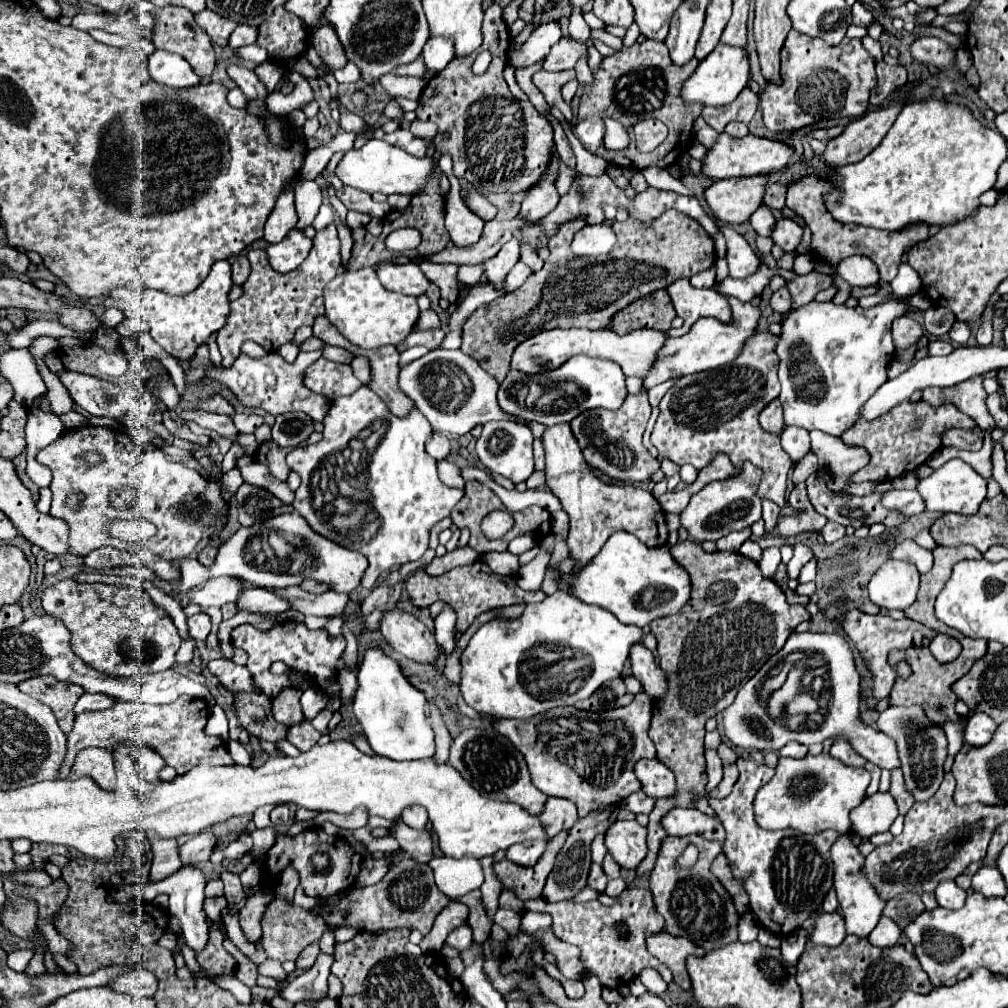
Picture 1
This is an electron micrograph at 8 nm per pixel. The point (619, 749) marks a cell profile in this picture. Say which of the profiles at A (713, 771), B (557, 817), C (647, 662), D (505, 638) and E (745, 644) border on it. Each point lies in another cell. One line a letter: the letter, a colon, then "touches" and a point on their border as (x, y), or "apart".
A: apart
B: touches (568, 800)
C: touches (648, 695)
D: touches (537, 713)
E: touches (648, 730)

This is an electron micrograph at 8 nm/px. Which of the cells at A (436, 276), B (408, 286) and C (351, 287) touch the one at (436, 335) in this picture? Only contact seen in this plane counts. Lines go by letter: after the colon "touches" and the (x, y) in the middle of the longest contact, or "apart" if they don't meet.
A: apart
B: apart
C: touches (405, 337)

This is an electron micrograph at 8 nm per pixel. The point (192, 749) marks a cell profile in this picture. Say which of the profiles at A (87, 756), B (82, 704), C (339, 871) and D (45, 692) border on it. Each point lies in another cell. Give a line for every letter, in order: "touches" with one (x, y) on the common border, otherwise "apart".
A: touches (85, 749)
B: touches (96, 710)
C: apart
D: touches (72, 726)

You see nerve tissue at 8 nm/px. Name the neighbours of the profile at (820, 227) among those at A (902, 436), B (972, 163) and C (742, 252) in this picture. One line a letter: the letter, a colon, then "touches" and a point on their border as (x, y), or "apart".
A: apart
B: touches (860, 224)
C: apart

